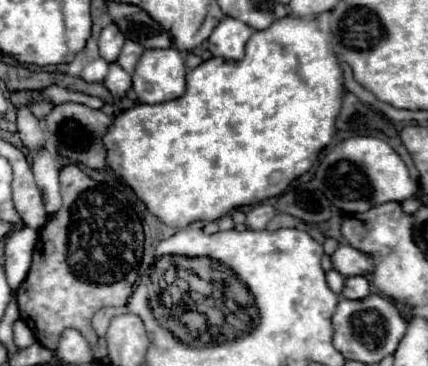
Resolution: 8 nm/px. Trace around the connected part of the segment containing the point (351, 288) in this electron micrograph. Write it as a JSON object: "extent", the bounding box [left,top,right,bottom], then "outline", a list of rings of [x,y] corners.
{"extent":[343,276,371,300],"outline":[[[351,276],[347,278],[345,290],[343,290],[343,298],[351,298],[351,300],[361,300],[365,296],[371,294],[371,284],[365,276]]]}

